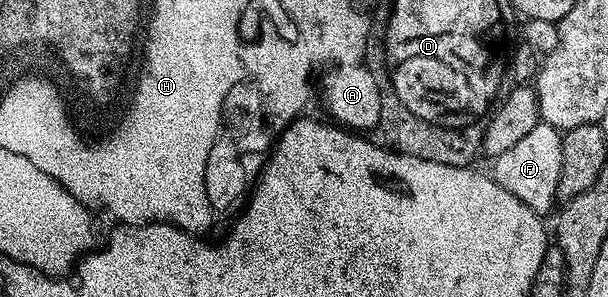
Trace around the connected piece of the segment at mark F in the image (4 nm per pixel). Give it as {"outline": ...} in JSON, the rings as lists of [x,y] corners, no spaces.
{"outline":[[[539,124],[519,140],[519,144],[514,144],[508,152],[503,152],[498,158],[492,159],[491,177],[493,181],[531,208],[531,212],[545,216],[549,209],[554,209],[553,202],[558,201],[557,185],[559,184],[559,172],[561,171],[561,161],[563,152],[561,151],[562,131],[554,126]]]}

